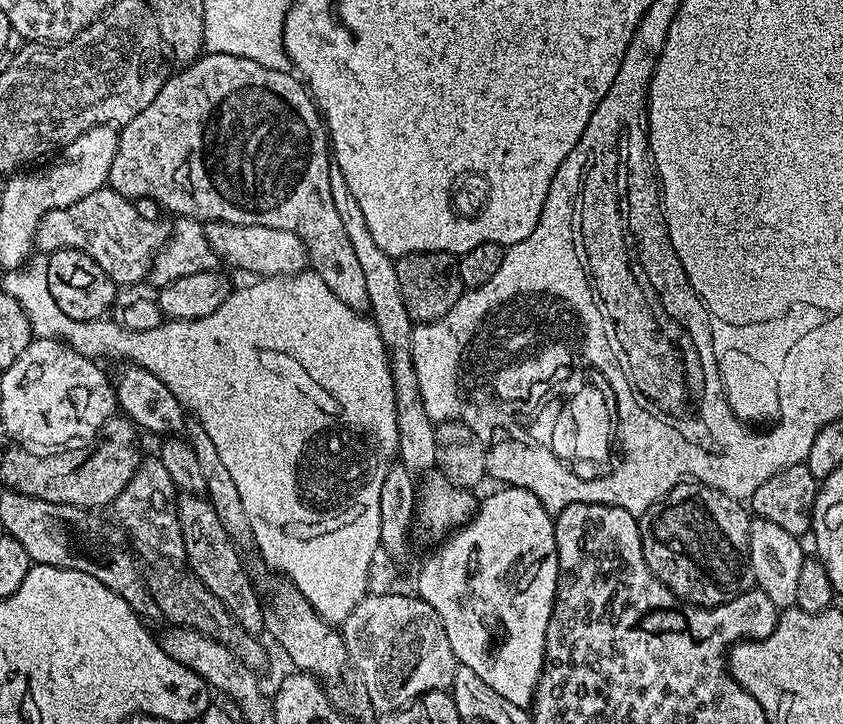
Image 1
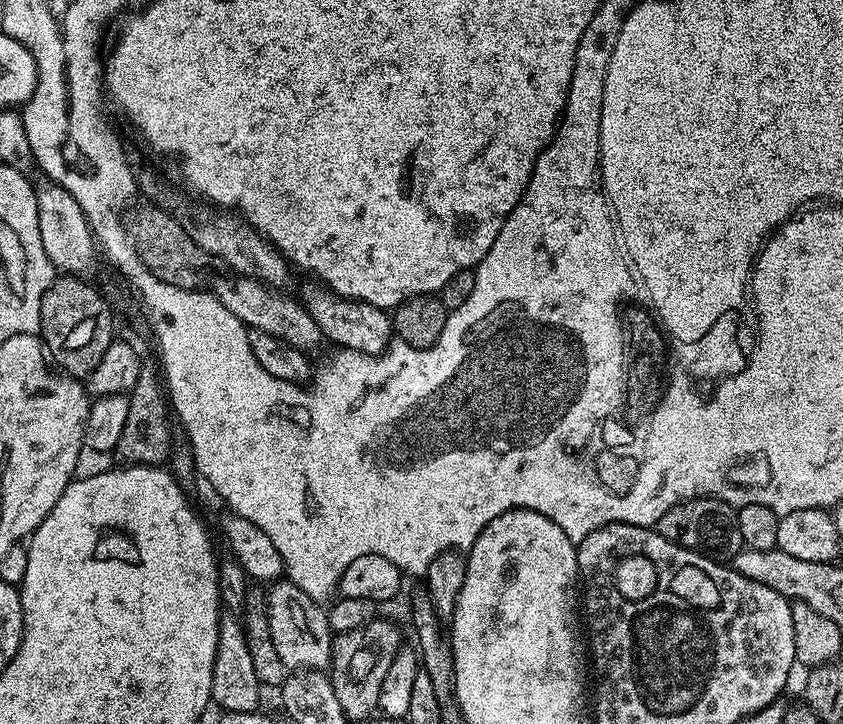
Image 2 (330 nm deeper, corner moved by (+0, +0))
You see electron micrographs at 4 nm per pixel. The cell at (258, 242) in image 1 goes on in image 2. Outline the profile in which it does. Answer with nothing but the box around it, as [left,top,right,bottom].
[302,282,394,356]

